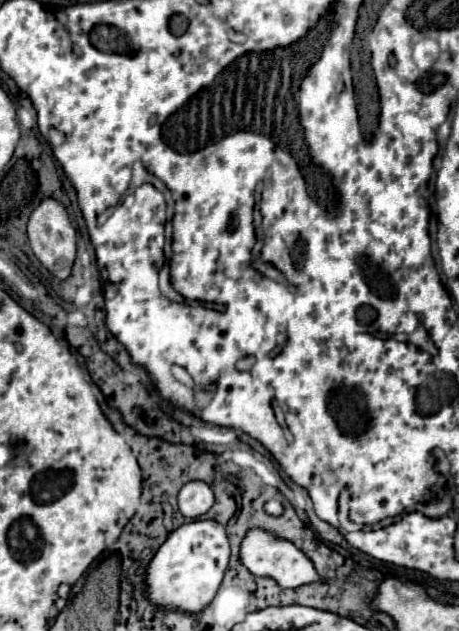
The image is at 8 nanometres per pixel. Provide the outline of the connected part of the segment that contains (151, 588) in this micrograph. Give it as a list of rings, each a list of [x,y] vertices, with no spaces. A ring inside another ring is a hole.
[[[211,519],[185,523],[171,531],[147,565],[145,593],[151,603],[179,613],[203,613],[213,601],[219,581],[229,563],[229,541],[225,527]],[[203,563],[221,563],[221,569],[203,569]]]

